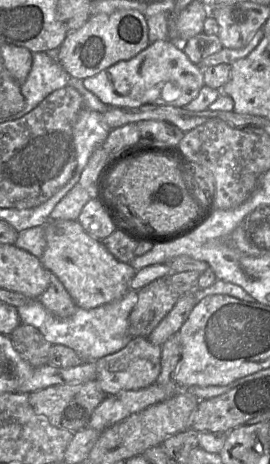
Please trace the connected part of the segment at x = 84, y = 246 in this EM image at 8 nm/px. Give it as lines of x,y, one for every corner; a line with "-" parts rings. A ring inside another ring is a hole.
49,220
43,225
46,248
41,257
43,266
63,284
78,308
92,309
118,301
130,289
136,271
117,260
102,244
91,237
78,220

